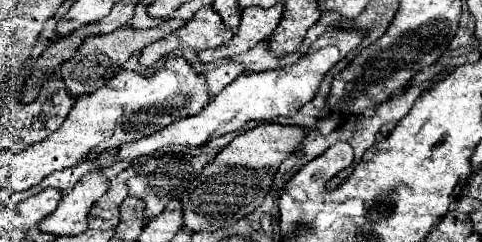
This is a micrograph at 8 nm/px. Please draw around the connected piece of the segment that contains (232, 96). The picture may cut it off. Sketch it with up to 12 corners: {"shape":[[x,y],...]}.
{"shape":[[331,29],[297,63],[243,73],[199,115],[99,165],[201,147],[249,121],[293,117],[365,37]]}

